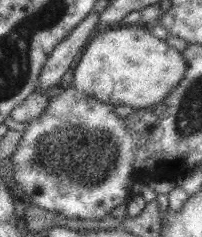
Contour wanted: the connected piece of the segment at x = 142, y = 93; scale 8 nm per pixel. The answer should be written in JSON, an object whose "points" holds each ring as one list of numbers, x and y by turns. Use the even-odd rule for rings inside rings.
{"points":[[130,25,125,28,98,29,87,41,85,51,73,69,71,87,83,95,103,103,149,107,159,103,183,77,185,64,179,51,155,38,149,26]]}

